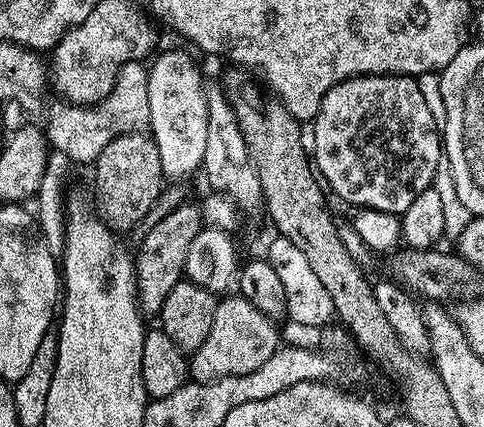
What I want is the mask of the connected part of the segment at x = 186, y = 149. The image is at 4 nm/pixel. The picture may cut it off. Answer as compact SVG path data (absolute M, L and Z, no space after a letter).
M162 51L151 60L152 68L149 66L146 71L150 105L148 127L153 141L158 145L165 180L180 181L176 179L184 179L195 171L197 174L204 161L208 92L195 61L186 52Z

